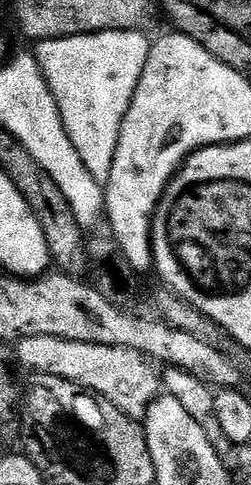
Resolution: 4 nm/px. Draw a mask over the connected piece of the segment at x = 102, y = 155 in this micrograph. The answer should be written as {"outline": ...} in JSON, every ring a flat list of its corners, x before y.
{"outline":[[101,32,42,40,35,48,35,58,55,96,63,125,79,158,95,181,107,185,113,168,118,134,121,133,126,110,137,89,137,84,120,84,122,74,128,74,128,60,124,66,120,60,116,60,116,50,104,50,104,36]]}

